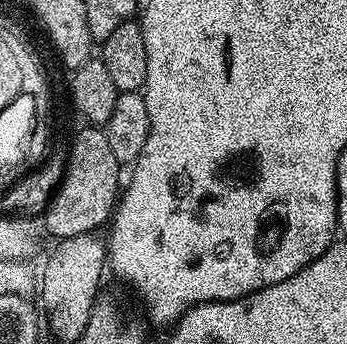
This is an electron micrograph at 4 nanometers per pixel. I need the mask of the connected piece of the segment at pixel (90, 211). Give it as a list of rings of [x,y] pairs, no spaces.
[[[87,128],[69,146],[66,170],[56,187],[50,202],[45,207],[47,230],[55,240],[81,236],[98,231],[98,226],[106,227],[121,194],[119,170],[121,164],[109,148],[106,133],[99,128]]]

